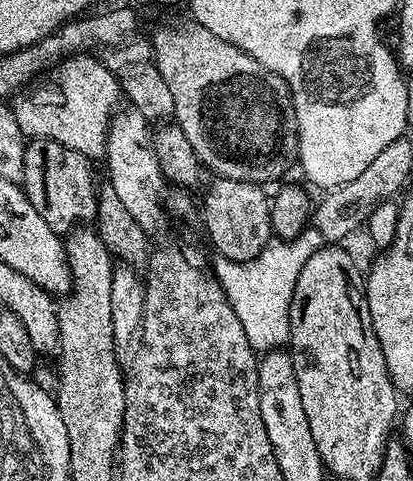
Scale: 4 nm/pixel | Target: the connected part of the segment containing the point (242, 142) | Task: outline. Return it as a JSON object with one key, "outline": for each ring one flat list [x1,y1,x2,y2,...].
{"outline":[[196,23,188,24,165,25,162,29,155,30,153,35,151,34,152,60,157,66,159,75,163,75,163,83,167,83,167,88,171,90,171,95,175,99,173,117,176,125,183,127,183,135,187,135,187,140,191,142,197,160,201,162,208,172,210,169,213,175,225,177,229,181,246,181,259,186,263,186,269,181,280,182,282,180,281,176,289,169,289,165,285,160,289,156,292,158,297,152,297,120,295,119,295,107,293,106,293,92,289,90,287,83,283,79,279,79,279,75,267,71,258,61,251,59,251,55,247,55,239,47,235,47,229,41,219,39,219,35,211,35,211,31,207,31,207,27]]}

